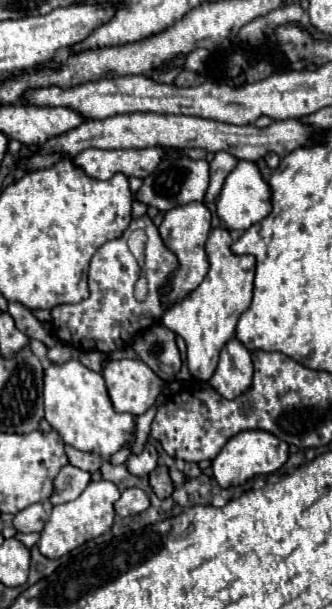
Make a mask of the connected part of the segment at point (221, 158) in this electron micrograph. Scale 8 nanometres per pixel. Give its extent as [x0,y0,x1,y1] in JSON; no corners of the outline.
[203,153,237,203]

